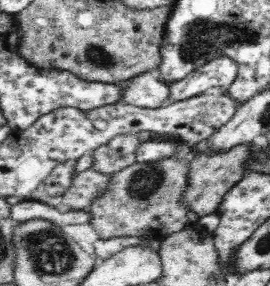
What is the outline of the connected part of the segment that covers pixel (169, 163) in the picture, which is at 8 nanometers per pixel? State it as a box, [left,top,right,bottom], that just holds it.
[89,140,192,241]

